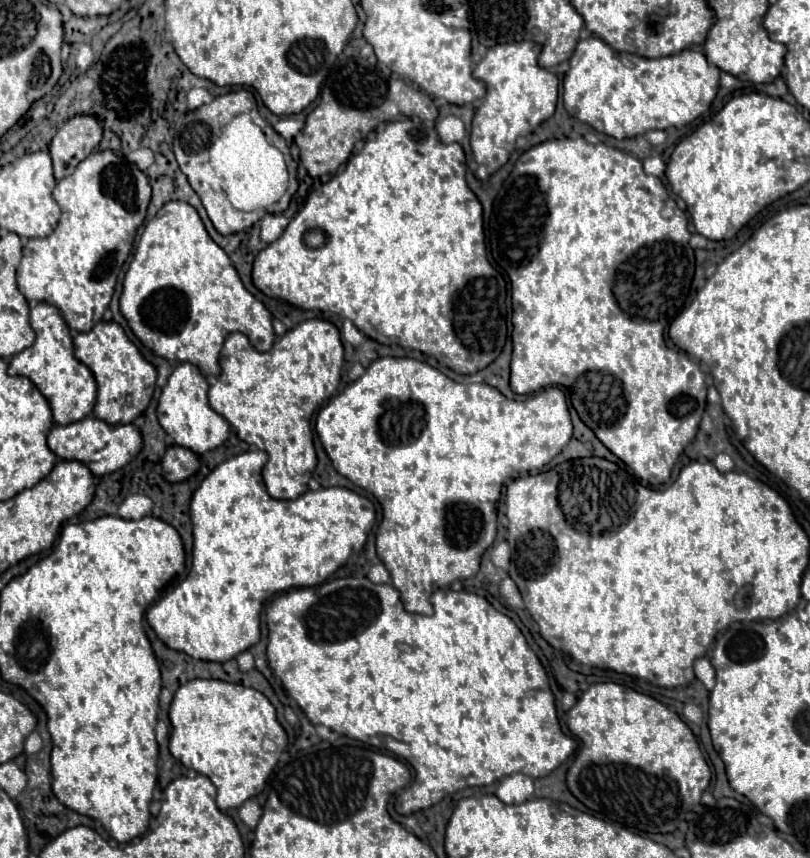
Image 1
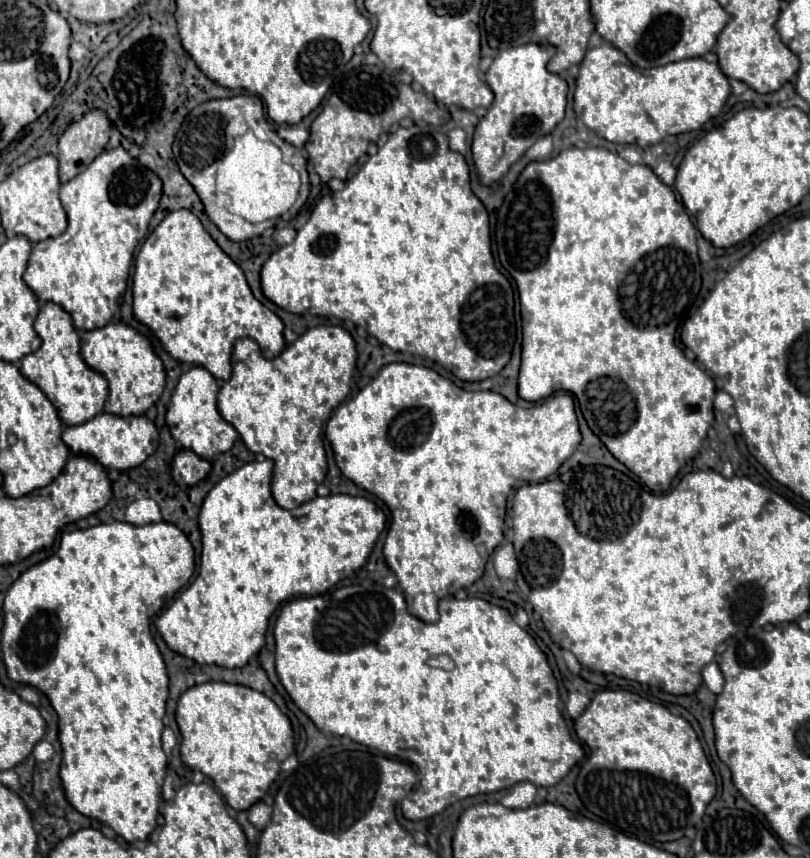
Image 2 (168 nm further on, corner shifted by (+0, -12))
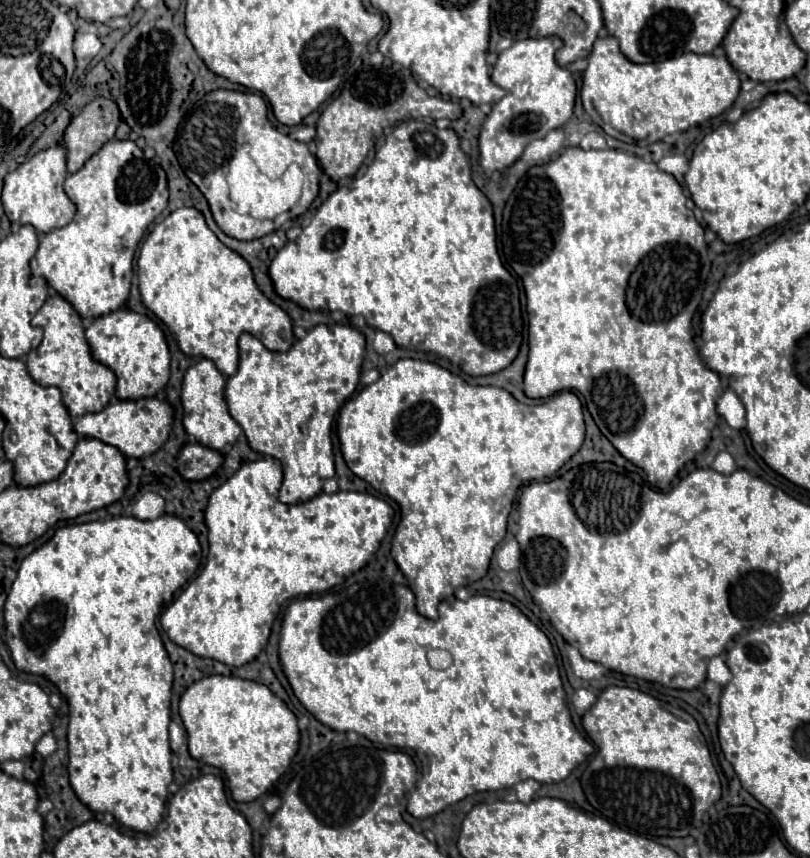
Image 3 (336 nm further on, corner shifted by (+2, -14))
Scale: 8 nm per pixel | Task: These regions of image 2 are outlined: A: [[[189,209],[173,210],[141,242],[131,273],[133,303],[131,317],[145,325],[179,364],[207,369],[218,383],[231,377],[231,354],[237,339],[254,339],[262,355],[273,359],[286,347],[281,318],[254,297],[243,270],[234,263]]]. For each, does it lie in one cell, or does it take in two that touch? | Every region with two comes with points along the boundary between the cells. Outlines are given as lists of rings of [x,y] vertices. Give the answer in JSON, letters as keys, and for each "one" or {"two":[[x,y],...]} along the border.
{"A":"one"}

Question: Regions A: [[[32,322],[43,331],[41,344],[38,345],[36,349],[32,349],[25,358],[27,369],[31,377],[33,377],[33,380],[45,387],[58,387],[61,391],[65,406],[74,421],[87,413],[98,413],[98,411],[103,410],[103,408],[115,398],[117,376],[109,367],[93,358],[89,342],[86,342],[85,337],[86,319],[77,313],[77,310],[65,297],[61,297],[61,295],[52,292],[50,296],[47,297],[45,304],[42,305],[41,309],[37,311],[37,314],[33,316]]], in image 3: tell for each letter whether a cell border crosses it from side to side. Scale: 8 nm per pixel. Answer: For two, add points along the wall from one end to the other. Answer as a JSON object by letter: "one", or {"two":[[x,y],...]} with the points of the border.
{"A":"one"}

